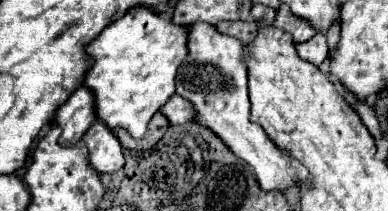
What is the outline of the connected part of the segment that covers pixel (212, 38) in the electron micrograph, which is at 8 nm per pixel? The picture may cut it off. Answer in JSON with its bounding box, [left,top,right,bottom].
[176,22,306,190]

